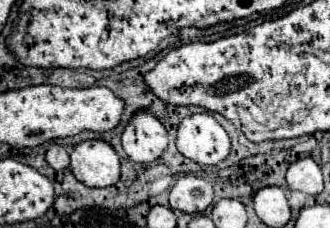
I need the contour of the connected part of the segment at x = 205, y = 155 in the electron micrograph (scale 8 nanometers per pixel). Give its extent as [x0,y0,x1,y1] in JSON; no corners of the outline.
[177,114,229,164]

